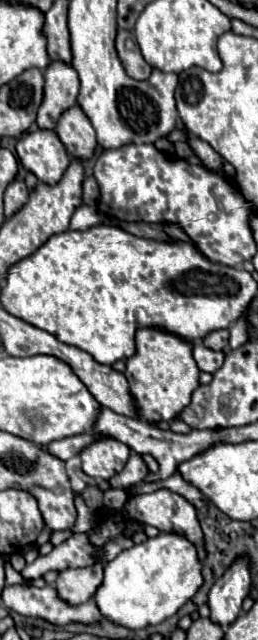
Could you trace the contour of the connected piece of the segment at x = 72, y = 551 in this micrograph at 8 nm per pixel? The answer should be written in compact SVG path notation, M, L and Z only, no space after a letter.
M87 533L73 535L65 543L57 545L49 555L37 557L31 565L27 565L21 575L25 579L25 585L31 585L33 579L43 577L51 569L69 569L69 567L87 567L93 565L97 559L91 557L93 547L87 541Z

